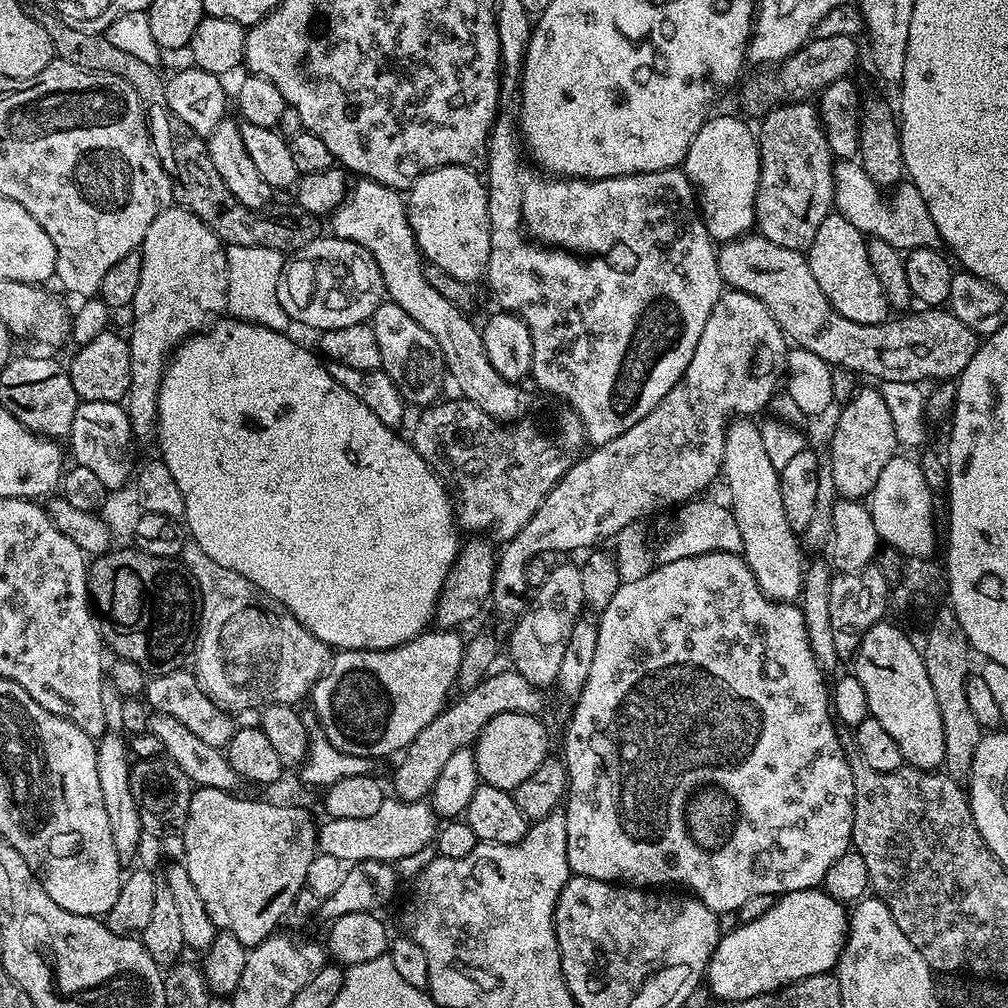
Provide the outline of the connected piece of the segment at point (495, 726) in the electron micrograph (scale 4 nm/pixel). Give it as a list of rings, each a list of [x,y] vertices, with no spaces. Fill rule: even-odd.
[[[503,712],[490,718],[490,722],[486,722],[486,726],[480,731],[480,737],[474,745],[476,769],[483,783],[501,788],[504,792],[511,792],[512,789],[522,786],[522,782],[526,782],[526,778],[530,778],[530,774],[534,774],[534,770],[538,770],[538,766],[542,766],[542,762],[549,759],[548,732],[540,719],[539,715]]]

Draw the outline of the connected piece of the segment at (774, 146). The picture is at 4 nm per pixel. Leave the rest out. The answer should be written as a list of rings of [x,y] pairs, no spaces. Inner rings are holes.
[[[812,102],[777,104],[763,117],[758,127],[760,146],[760,177],[756,191],[756,222],[759,235],[777,246],[786,246],[795,252],[806,250],[822,226],[822,218],[830,215],[834,208],[834,178],[832,165],[834,157],[824,137],[824,127],[818,115],[818,108]]]

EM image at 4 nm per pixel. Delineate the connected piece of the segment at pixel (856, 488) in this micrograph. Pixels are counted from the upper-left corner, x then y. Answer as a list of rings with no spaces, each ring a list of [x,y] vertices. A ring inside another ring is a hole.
[[[857,387],[847,404],[839,409],[836,429],[832,432],[832,449],[828,456],[837,493],[845,500],[863,501],[874,490],[875,482],[886,462],[897,455],[898,445],[893,419],[883,401],[879,387]]]

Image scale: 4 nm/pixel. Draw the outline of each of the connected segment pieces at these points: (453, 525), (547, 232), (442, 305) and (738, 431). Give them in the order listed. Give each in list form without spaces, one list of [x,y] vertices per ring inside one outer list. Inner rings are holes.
[[[221,318],[211,328],[197,335],[189,336],[183,344],[179,345],[175,349],[174,355],[169,359],[168,367],[164,369],[164,377],[158,390],[158,410],[156,411],[156,431],[154,436],[155,439],[160,439],[159,459],[163,460],[164,465],[169,468],[171,476],[174,477],[174,482],[178,482],[178,490],[182,490],[184,495],[184,514],[182,520],[183,523],[188,523],[188,532],[192,535],[189,536],[191,543],[198,545],[210,558],[214,558],[214,562],[218,562],[218,566],[226,566],[226,570],[234,570],[238,574],[242,574],[242,578],[257,584],[267,596],[272,596],[279,604],[283,604],[295,616],[299,624],[306,626],[306,630],[310,630],[323,644],[328,645],[329,649],[347,650],[358,648],[377,652],[383,648],[397,648],[399,644],[405,644],[406,641],[419,636],[421,632],[425,631],[433,623],[440,592],[444,588],[446,578],[450,574],[452,563],[456,561],[456,554],[460,550],[461,541],[459,539],[456,540],[458,521],[452,506],[452,497],[447,487],[436,477],[436,473],[433,472],[429,464],[422,458],[422,454],[418,454],[418,450],[412,447],[405,437],[403,440],[399,436],[401,434],[399,431],[387,428],[382,422],[378,422],[378,414],[374,414],[374,410],[370,410],[370,406],[366,406],[361,400],[354,398],[354,394],[350,394],[350,390],[346,390],[346,386],[339,384],[328,373],[328,364],[315,351],[312,353],[310,349],[303,348],[300,344],[295,344],[291,340],[292,338],[291,335],[275,332],[261,324],[250,324],[247,320]]]
[[[501,115],[492,127],[492,133],[488,140],[488,163],[486,165],[486,187],[488,189],[488,220],[492,224],[490,230],[490,258],[488,259],[488,270],[486,273],[486,281],[492,287],[492,292],[496,295],[496,300],[501,309],[505,312],[513,312],[518,318],[522,318],[522,322],[526,322],[526,326],[530,330],[530,338],[534,342],[534,362],[532,363],[531,379],[536,380],[536,384],[544,392],[549,392],[552,396],[557,396],[557,401],[563,402],[569,408],[573,408],[578,414],[578,418],[584,424],[584,435],[589,445],[595,446],[605,444],[614,438],[618,438],[618,434],[622,434],[626,430],[630,430],[630,426],[634,426],[634,422],[642,422],[642,418],[646,418],[646,414],[650,414],[650,410],[654,410],[654,406],[658,406],[658,402],[662,402],[662,398],[666,398],[666,394],[670,394],[670,390],[684,376],[686,366],[690,366],[690,358],[694,358],[694,346],[698,346],[698,338],[702,338],[702,330],[706,330],[706,318],[710,318],[710,310],[714,310],[714,302],[718,302],[722,291],[722,281],[720,279],[720,271],[718,270],[718,262],[716,261],[717,249],[714,247],[714,241],[709,236],[704,221],[698,211],[698,201],[692,191],[692,184],[688,177],[684,175],[679,167],[667,168],[666,170],[658,170],[657,172],[635,172],[633,176],[615,176],[614,178],[602,178],[601,180],[574,180],[571,178],[553,178],[551,175],[545,174],[543,171],[537,170],[526,159],[525,153],[522,151],[522,141],[518,135],[517,129],[514,127],[514,120],[508,116]]]
[[[357,179],[349,187],[348,195],[345,196],[343,202],[336,207],[335,212],[331,213],[331,220],[331,235],[338,237],[339,240],[349,240],[362,246],[374,258],[384,279],[387,299],[393,304],[402,306],[402,310],[406,310],[406,314],[410,314],[410,318],[414,318],[414,322],[418,322],[418,326],[422,326],[422,330],[428,331],[434,337],[434,342],[438,342],[444,355],[447,375],[450,377],[451,383],[452,380],[456,383],[456,388],[460,391],[457,393],[463,399],[474,402],[474,406],[478,406],[478,410],[486,410],[486,414],[490,414],[490,418],[501,422],[515,422],[529,411],[527,394],[520,389],[517,383],[502,378],[494,366],[490,366],[486,346],[480,337],[481,329],[477,325],[475,328],[464,317],[467,315],[458,306],[454,306],[446,298],[442,298],[442,294],[438,294],[438,290],[434,290],[434,286],[430,286],[430,282],[426,282],[422,253],[419,246],[416,245],[416,235],[412,224],[408,221],[406,200],[397,189],[388,188],[385,184],[379,184],[373,180]]]
[[[736,418],[725,428],[722,480],[728,483],[728,492],[732,495],[730,507],[742,532],[743,558],[758,586],[771,600],[795,601],[804,582],[805,553],[801,537],[786,518],[780,473],[770,462],[770,454],[762,442],[760,424],[755,419]]]

